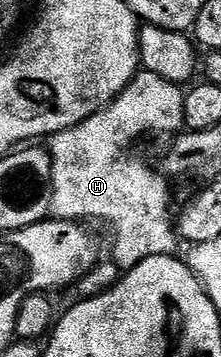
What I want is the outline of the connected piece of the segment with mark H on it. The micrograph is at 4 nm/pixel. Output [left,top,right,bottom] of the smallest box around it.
[49,69,186,272]

